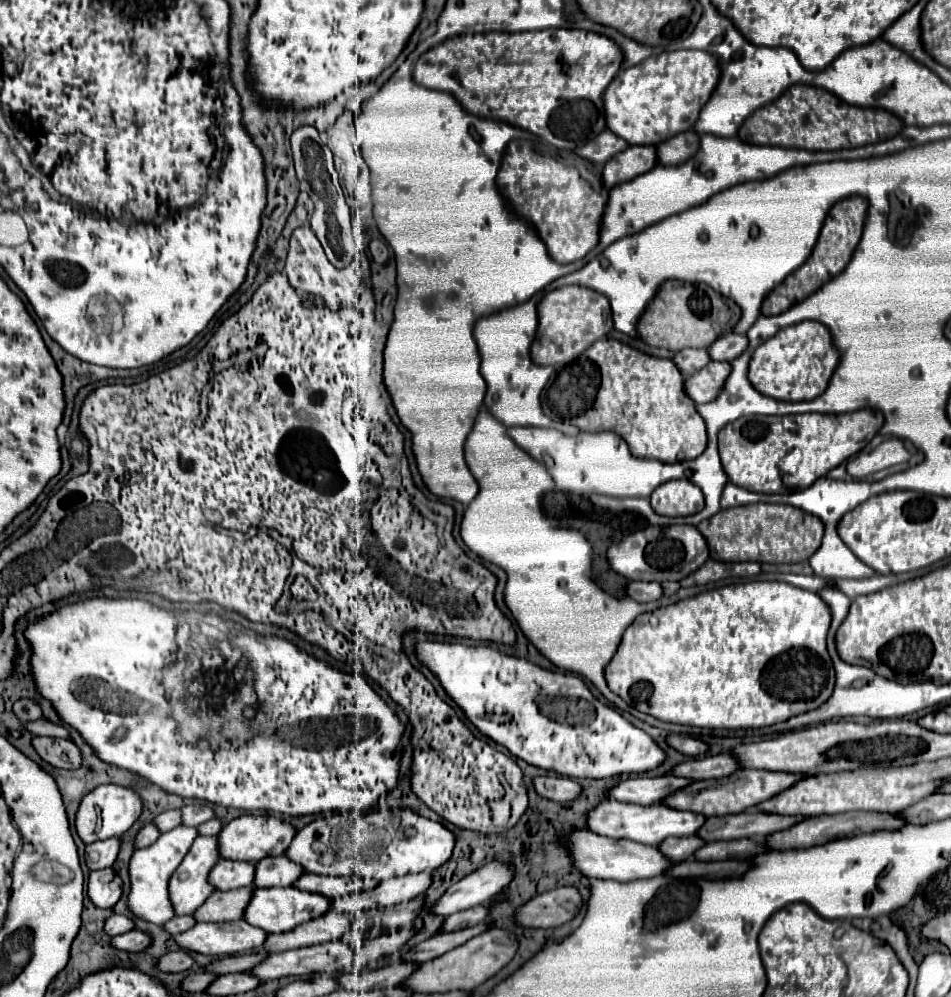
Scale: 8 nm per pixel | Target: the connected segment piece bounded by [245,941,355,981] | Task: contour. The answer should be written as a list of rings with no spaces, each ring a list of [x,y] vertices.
[[[329,941],[323,945],[313,945],[305,949],[293,949],[285,953],[273,953],[265,957],[257,967],[245,973],[257,977],[259,981],[279,979],[285,975],[311,975],[311,973],[335,973],[351,971],[355,953],[343,941]]]

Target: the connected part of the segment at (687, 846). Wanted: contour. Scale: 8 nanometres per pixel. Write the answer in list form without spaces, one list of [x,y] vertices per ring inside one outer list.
[[[691,835],[691,837],[669,837],[657,849],[663,853],[663,857],[669,863],[679,863],[693,857],[697,847],[703,847],[703,845],[705,845],[703,839],[697,839],[697,835]]]

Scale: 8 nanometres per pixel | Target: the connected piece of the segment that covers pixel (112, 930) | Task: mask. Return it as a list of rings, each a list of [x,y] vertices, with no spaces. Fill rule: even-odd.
[[[111,915],[107,921],[105,921],[105,931],[109,933],[109,937],[115,937],[115,935],[121,935],[121,933],[127,933],[133,929],[133,921],[125,915]]]

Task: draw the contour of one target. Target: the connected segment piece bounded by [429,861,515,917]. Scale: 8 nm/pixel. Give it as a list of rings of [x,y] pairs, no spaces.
[[[491,861],[467,875],[465,879],[451,885],[429,911],[439,917],[449,917],[457,911],[465,911],[475,905],[487,903],[511,881],[513,873],[515,869],[511,865]]]

